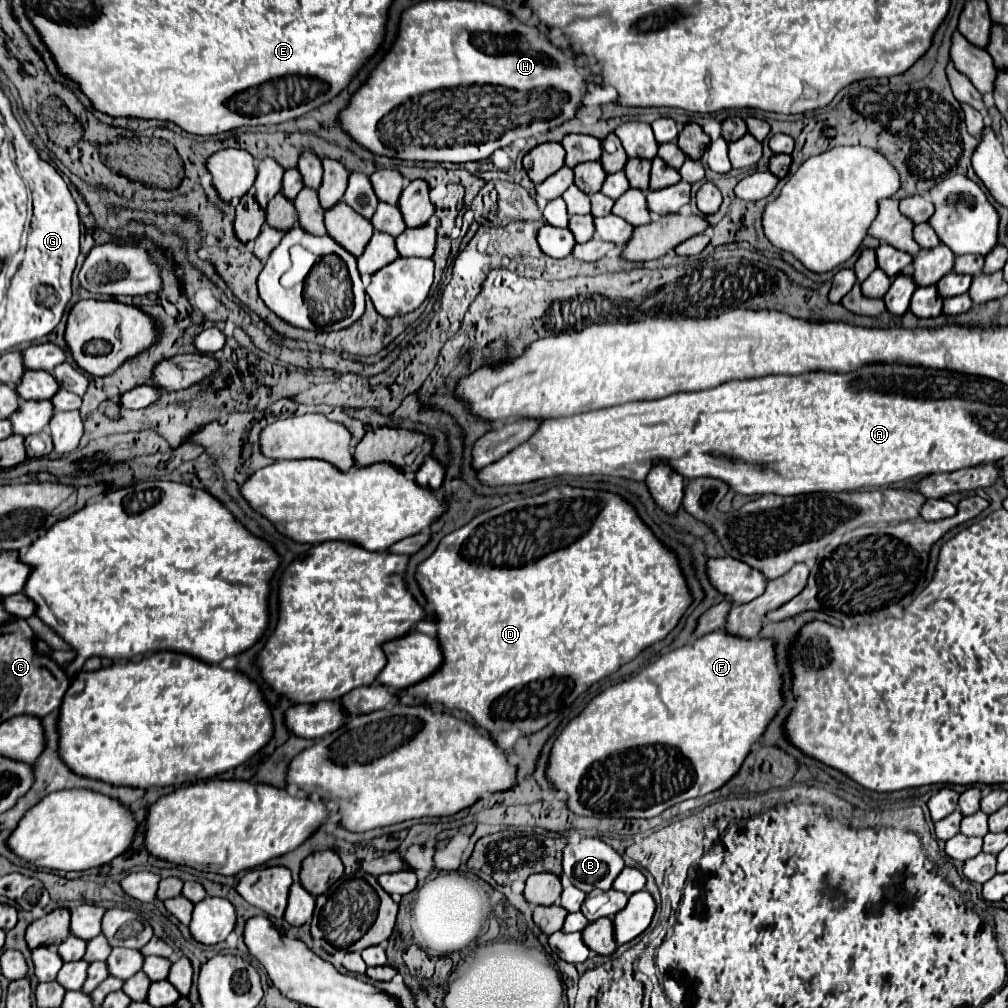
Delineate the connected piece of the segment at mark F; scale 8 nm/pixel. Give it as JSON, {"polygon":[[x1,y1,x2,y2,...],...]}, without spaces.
{"polygon":[[714,631,708,633,704,637,698,637,696,641,674,649,666,655,662,655,660,659,656,659,654,663,646,665,638,675,630,677,628,681,616,683,612,687,608,687,606,691,602,691,600,695,596,695,586,709,574,717,558,735,558,739,554,741,552,753,550,753,550,765,546,775,550,777,550,781,554,783,556,789,562,789,568,793,568,807,570,811,574,811,576,815,586,815,586,817,628,817,628,819,650,819,660,815,664,809,692,799,692,797,700,797,706,793,712,793,716,789,720,789,722,785,726,785,742,767,742,763,746,761,746,757,752,751,752,745,758,743,764,733,766,727,770,725,770,721,778,715,778,711,784,707,786,699,782,695,782,687,784,687,784,679,782,673,778,671,778,661,776,661,776,639,772,637,758,637,758,639,744,639,744,637,736,637,728,631]]}

